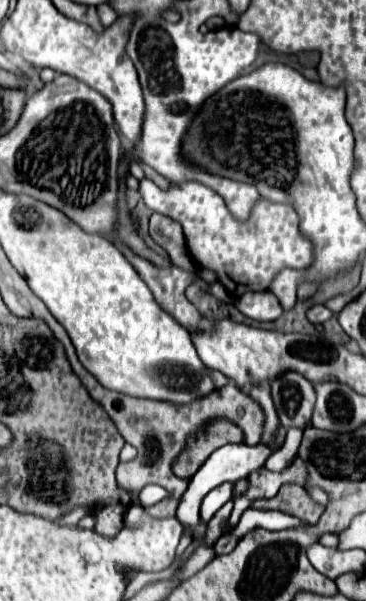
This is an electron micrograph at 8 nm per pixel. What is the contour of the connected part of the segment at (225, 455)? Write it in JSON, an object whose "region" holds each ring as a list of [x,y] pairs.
{"region":[[[223,445],[221,449],[217,449],[215,453],[211,453],[211,457],[203,463],[203,467],[189,479],[187,491],[182,495],[179,505],[176,510],[176,517],[185,527],[193,527],[195,531],[195,539],[201,539],[203,533],[205,533],[205,527],[201,523],[201,517],[199,517],[199,507],[201,507],[201,501],[205,499],[205,495],[219,487],[221,483],[235,483],[239,479],[245,479],[249,477],[249,473],[261,469],[267,461],[267,457],[271,455],[271,449],[265,447],[265,445],[255,445],[255,447],[249,447],[249,445]]]}

